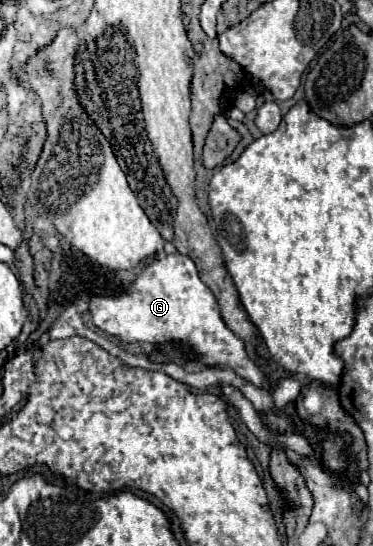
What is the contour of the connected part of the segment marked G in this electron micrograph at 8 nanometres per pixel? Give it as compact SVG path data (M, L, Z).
M165 255L153 261L149 267L141 271L141 275L127 287L127 293L111 295L111 297L93 297L89 303L89 311L93 315L93 323L117 335L125 343L163 343L173 339L187 339L195 347L199 355L207 359L207 365L231 365L233 371L243 379L251 381L257 387L269 389L273 393L275 405L283 409L287 403L299 397L301 387L307 385L293 377L281 377L277 381L269 381L265 373L249 359L245 351L245 343L237 337L223 321L219 313L219 305L213 297L213 291L203 285L199 279L195 263L187 255Z

